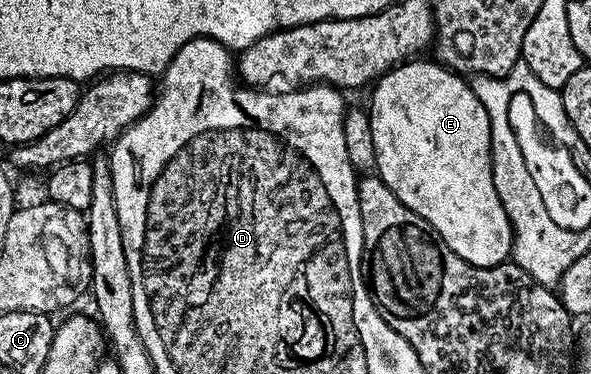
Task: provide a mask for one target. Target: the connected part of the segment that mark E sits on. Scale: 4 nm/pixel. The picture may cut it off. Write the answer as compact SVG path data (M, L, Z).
M412 58L397 64L375 81L371 89L372 108L369 107L367 113L374 134L375 171L381 182L390 186L407 208L430 222L442 242L446 242L458 258L476 268L493 268L511 257L513 234L512 223L498 198L498 190L494 190L488 112L463 75L431 59L420 59L424 58Z

